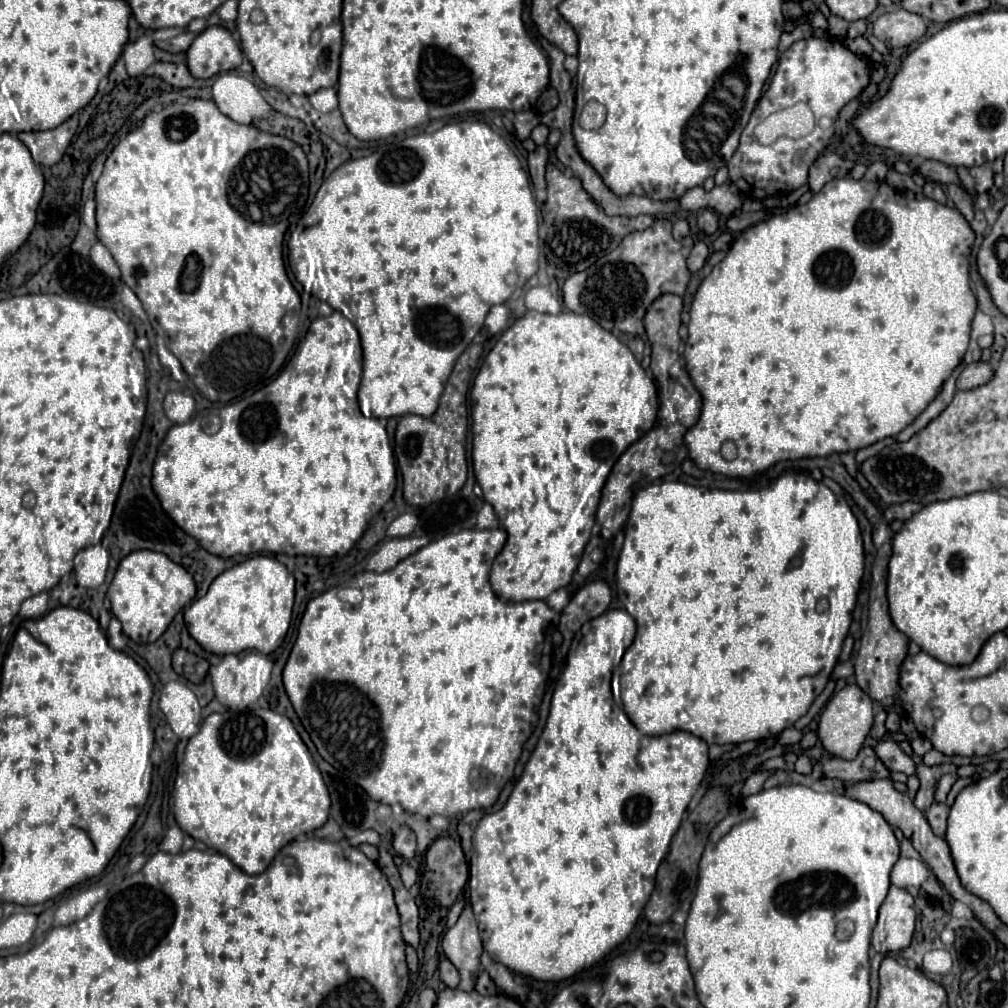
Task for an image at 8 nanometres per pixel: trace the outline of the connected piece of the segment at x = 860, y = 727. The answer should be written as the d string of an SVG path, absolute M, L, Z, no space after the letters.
M847 684L825 706L821 720L819 720L817 734L827 752L841 756L845 760L853 760L857 756L859 748L863 746L863 742L871 730L871 724L873 724L873 700L857 684Z

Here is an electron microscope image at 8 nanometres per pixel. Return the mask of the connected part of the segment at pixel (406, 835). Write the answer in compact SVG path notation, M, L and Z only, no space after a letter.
M401 826L401 830L395 834L395 840L393 840L393 848L399 856L403 856L405 860L411 860L415 856L415 850L417 850L417 838L415 838L415 832L407 826Z

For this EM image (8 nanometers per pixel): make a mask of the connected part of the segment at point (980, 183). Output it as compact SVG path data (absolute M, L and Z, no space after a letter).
M985 162L981 166L975 166L969 172L977 182L977 192L987 192L993 186L993 170L991 170L989 162Z

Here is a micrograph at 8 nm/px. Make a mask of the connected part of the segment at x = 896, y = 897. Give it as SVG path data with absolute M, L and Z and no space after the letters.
M891 886L872 933L875 952L889 954L907 948L915 930L915 916L913 896L903 888Z

